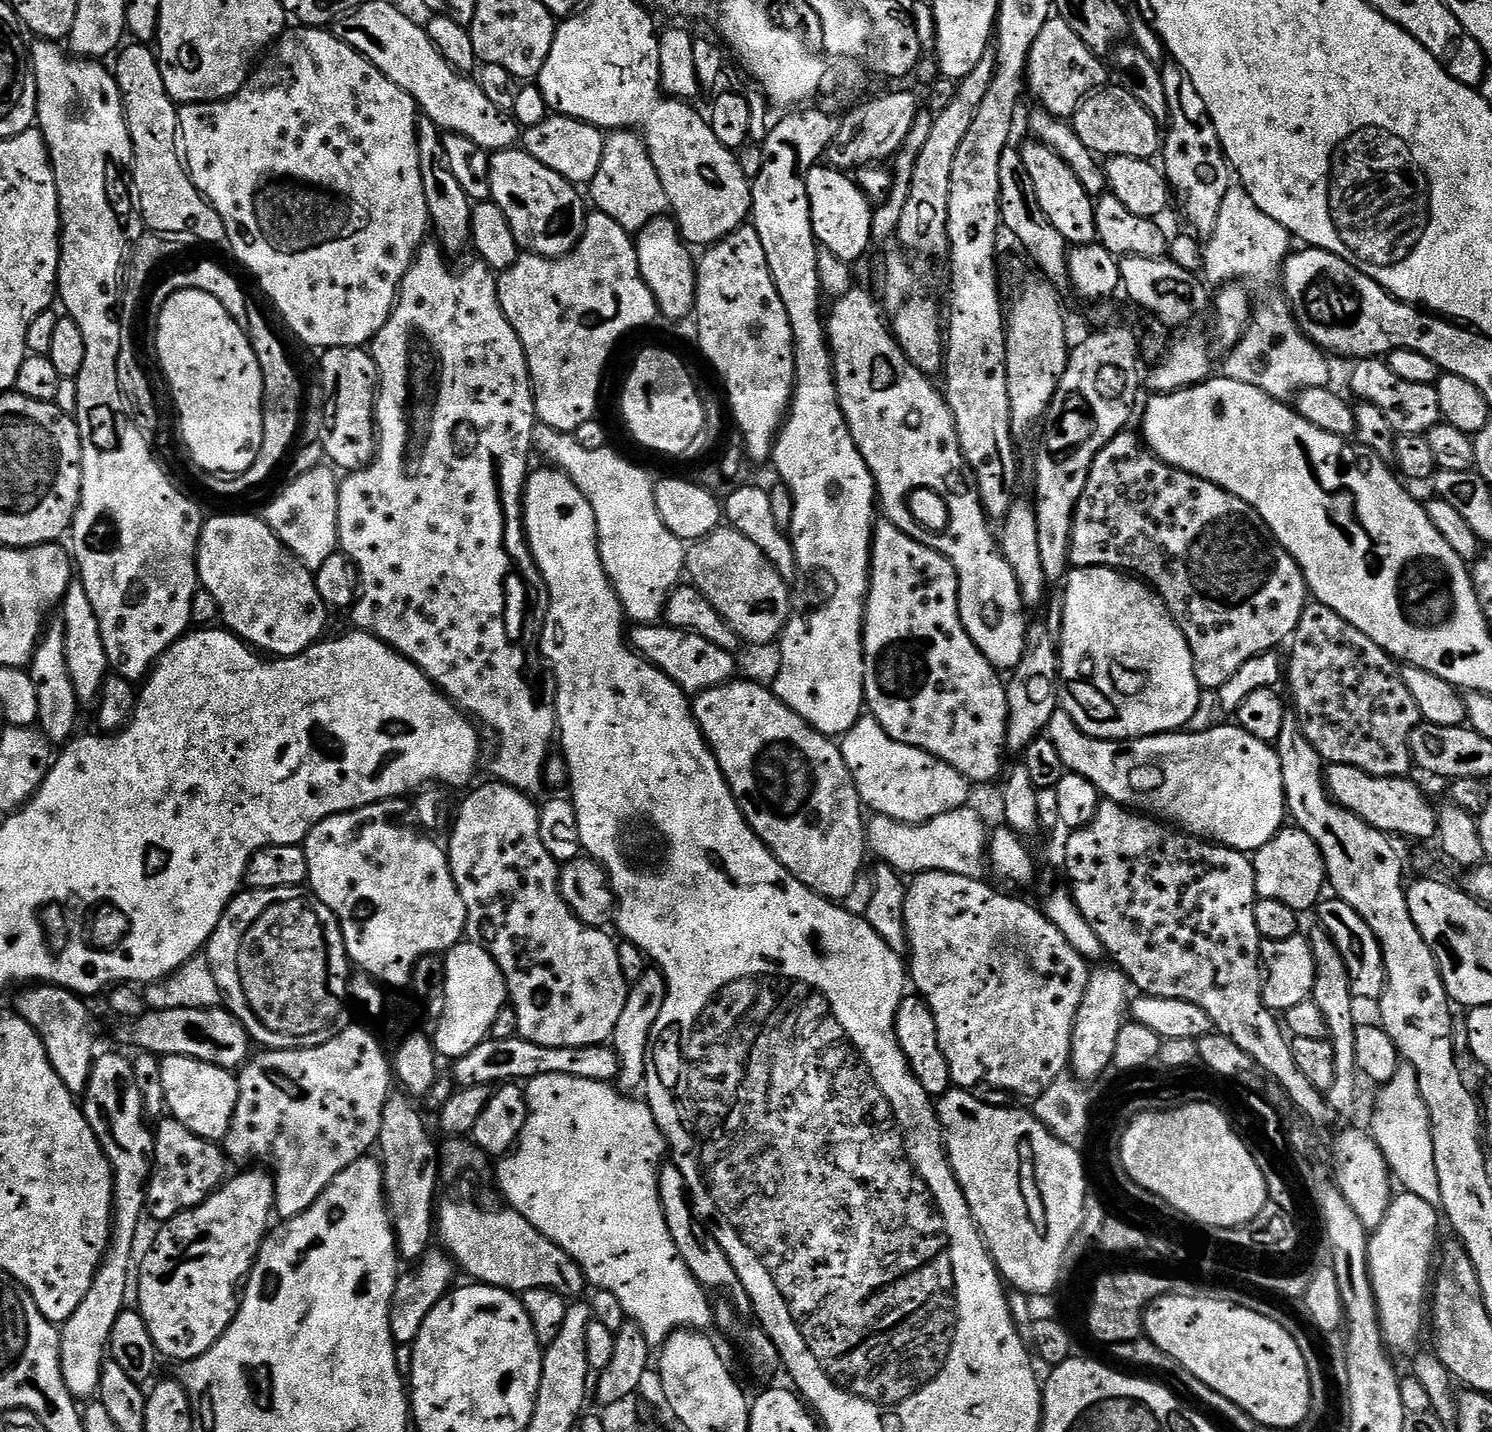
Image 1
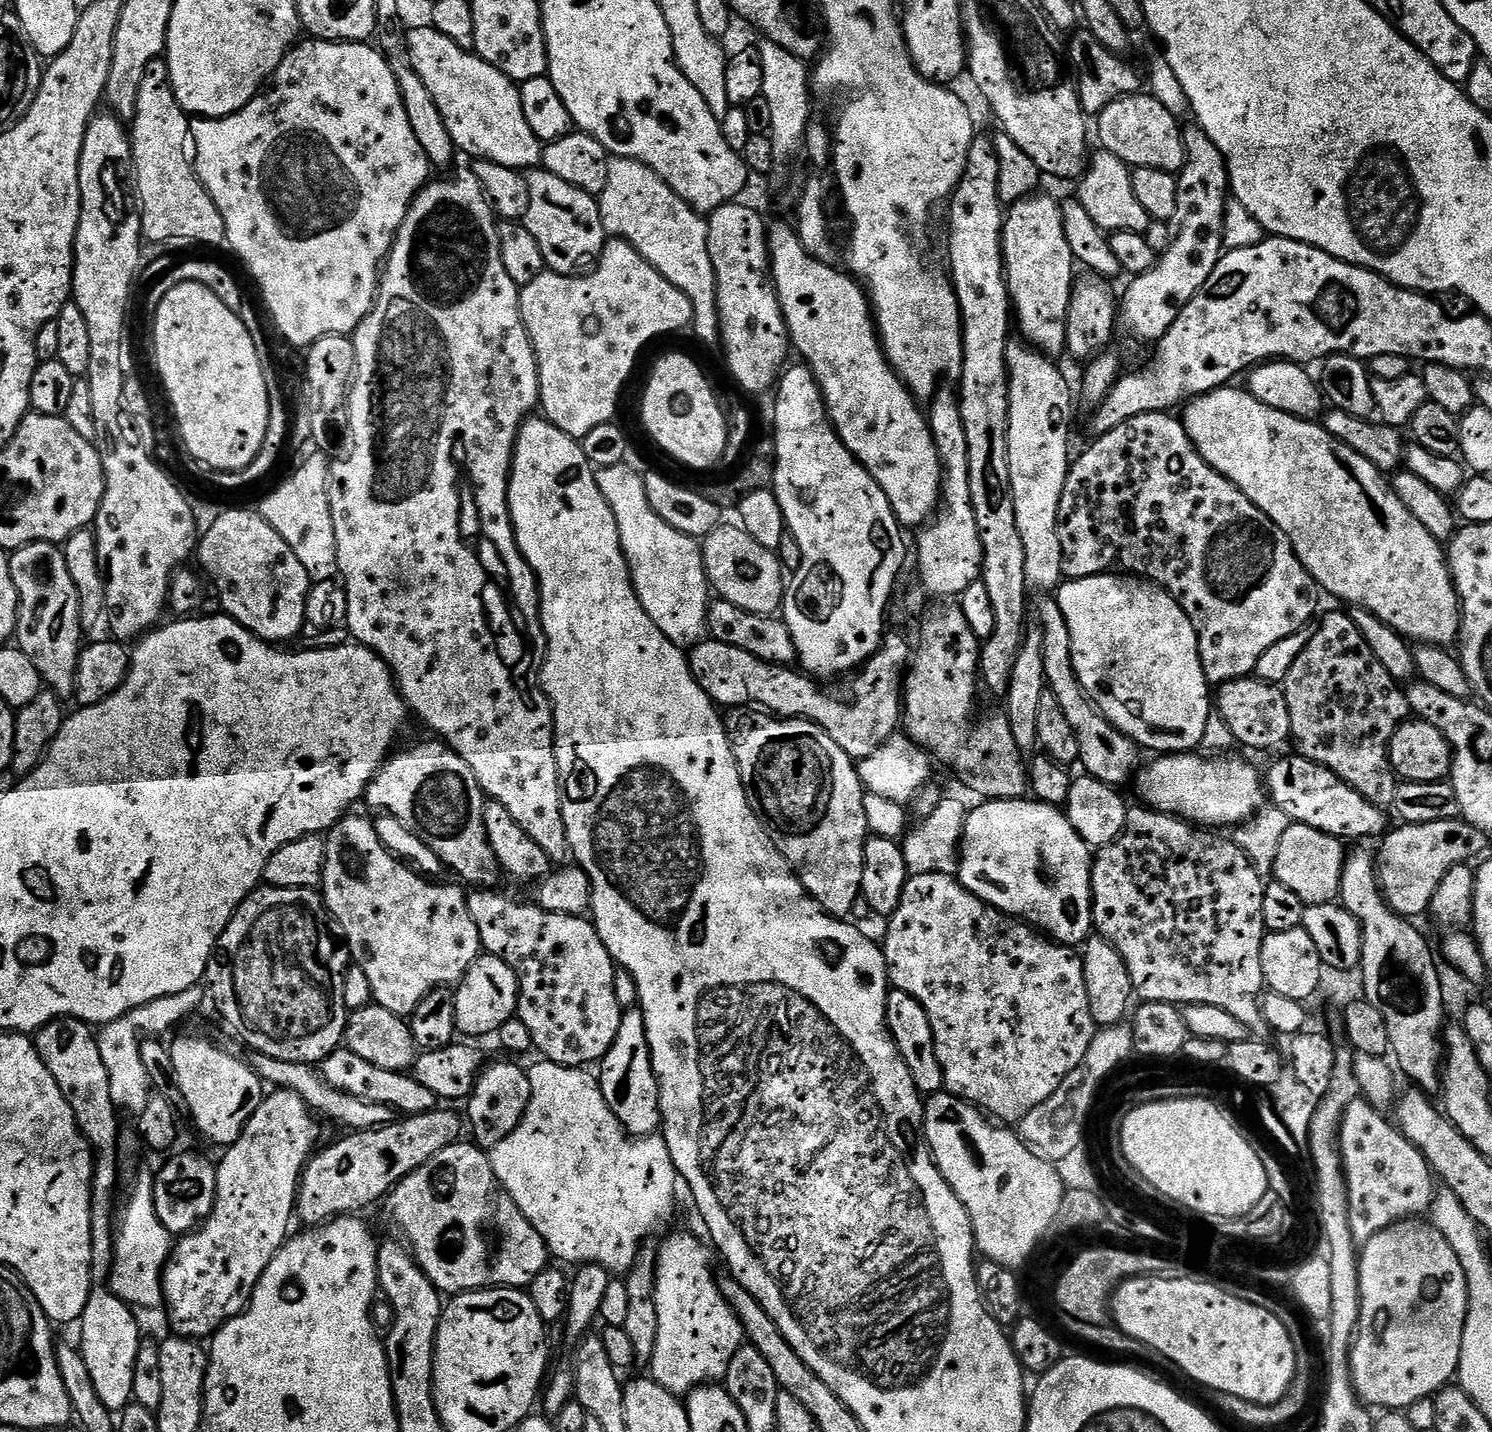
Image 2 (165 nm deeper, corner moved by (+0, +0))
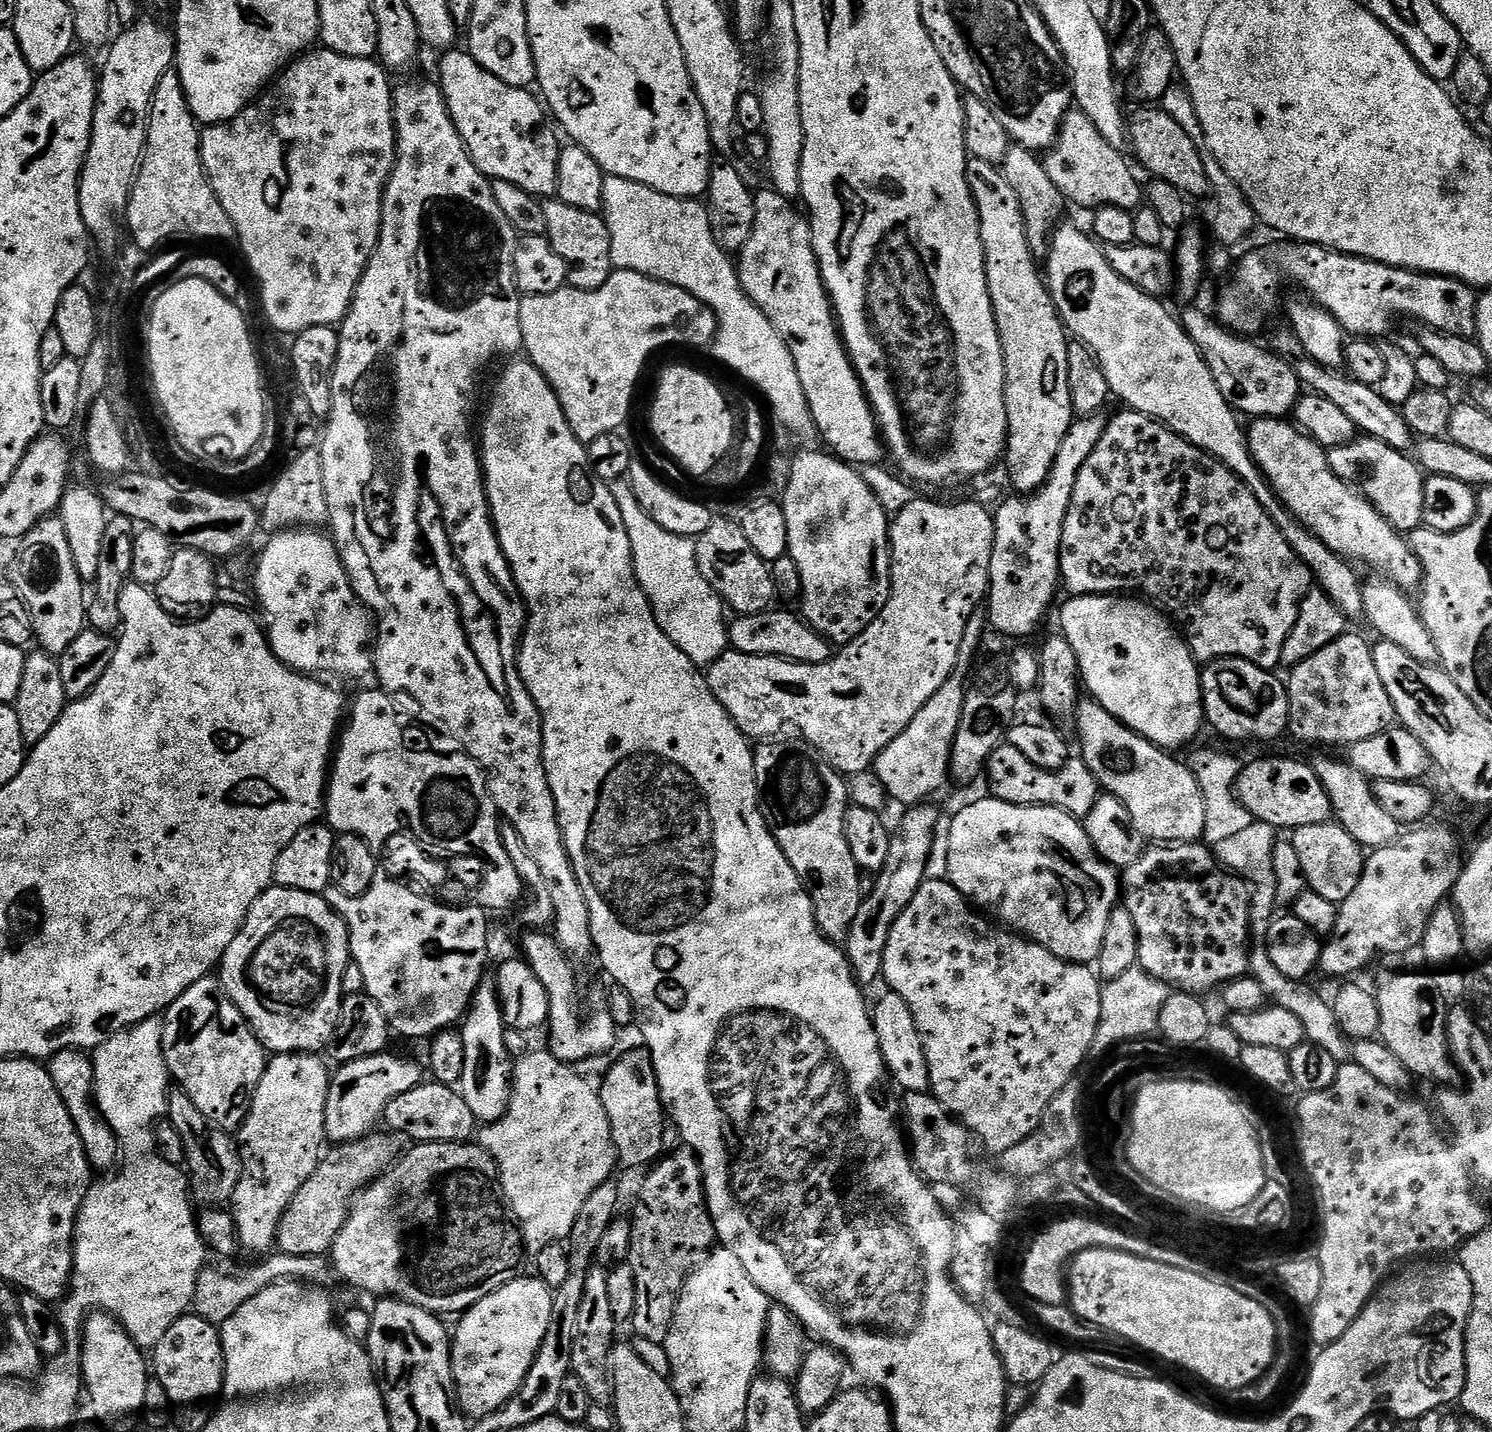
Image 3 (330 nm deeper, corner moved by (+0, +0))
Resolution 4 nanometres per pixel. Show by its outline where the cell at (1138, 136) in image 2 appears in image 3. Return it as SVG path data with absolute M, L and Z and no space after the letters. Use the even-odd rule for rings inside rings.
M1144 106L1141 112L1131 113L1127 121L1127 139L1136 151L1140 164L1157 180L1170 182L1174 187L1189 197L1205 194L1208 184L1203 176L1192 143L1186 138L1182 126L1174 118L1156 106Z

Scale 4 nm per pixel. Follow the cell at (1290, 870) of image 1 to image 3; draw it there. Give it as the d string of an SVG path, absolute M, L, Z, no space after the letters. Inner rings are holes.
M1329 822L1302 826L1291 833L1290 839L1294 850L1298 850L1304 879L1311 891L1322 894L1322 898L1327 898L1337 906L1354 894L1354 886L1358 886L1362 878L1366 852L1354 838L1350 838L1350 834L1346 834L1342 825Z

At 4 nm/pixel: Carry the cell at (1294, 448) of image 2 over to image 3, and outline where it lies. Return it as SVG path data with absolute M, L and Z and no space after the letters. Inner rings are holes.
M1256 418L1251 424L1252 429L1249 427L1246 432L1248 449L1261 474L1276 491L1276 497L1300 519L1301 524L1311 528L1327 548L1345 560L1373 568L1376 571L1373 573L1402 589L1419 589L1420 563L1405 537L1387 524L1376 507L1351 484L1344 483L1332 473L1327 451L1319 442L1311 440L1284 418Z

